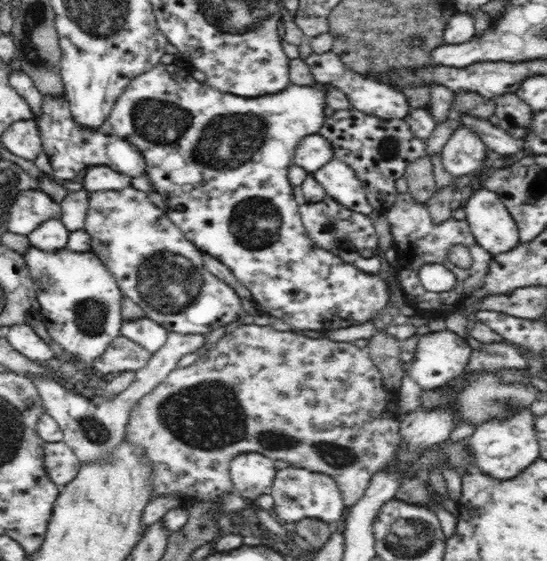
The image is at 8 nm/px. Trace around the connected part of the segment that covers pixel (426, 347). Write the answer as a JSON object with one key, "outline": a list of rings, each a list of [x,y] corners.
{"outline":[[[445,328],[443,331],[429,332],[419,337],[414,357],[409,365],[409,376],[420,385],[423,390],[433,390],[452,379],[460,376],[469,363],[470,354],[473,353],[472,345],[468,345],[466,337],[460,337]]]}

